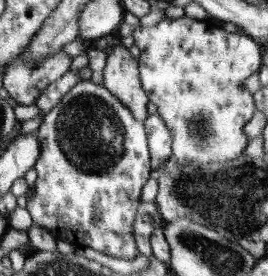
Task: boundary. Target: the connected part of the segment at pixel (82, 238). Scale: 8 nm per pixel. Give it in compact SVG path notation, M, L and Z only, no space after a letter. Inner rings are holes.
M84 81L77 83L64 97L63 100L48 113L45 113L41 127L35 131L42 144L42 153L38 157L34 168L37 171L37 181L34 186L34 195L28 200L26 205L27 211L31 213L31 217L35 225L45 228L49 235L53 235L56 241L65 241L72 243L74 247L91 247L99 253L105 253L109 257L117 257L117 259L133 259L138 254L138 242L134 234L135 217L138 208L141 207L141 191L145 181L149 179L149 173L153 172L153 166L149 165L149 151L147 151L147 139L145 139L144 123L134 117L134 114L113 94L107 90L104 85L96 85L92 81Z

